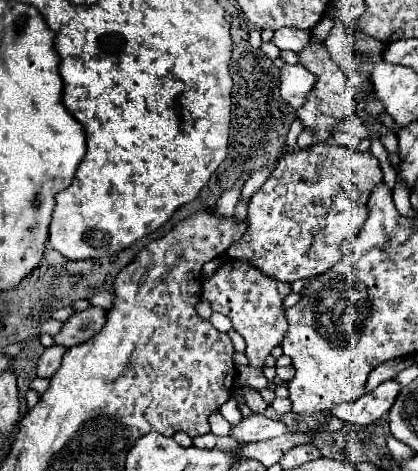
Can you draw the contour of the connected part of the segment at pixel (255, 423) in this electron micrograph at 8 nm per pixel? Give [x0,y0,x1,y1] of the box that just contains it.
[230,414,288,444]

